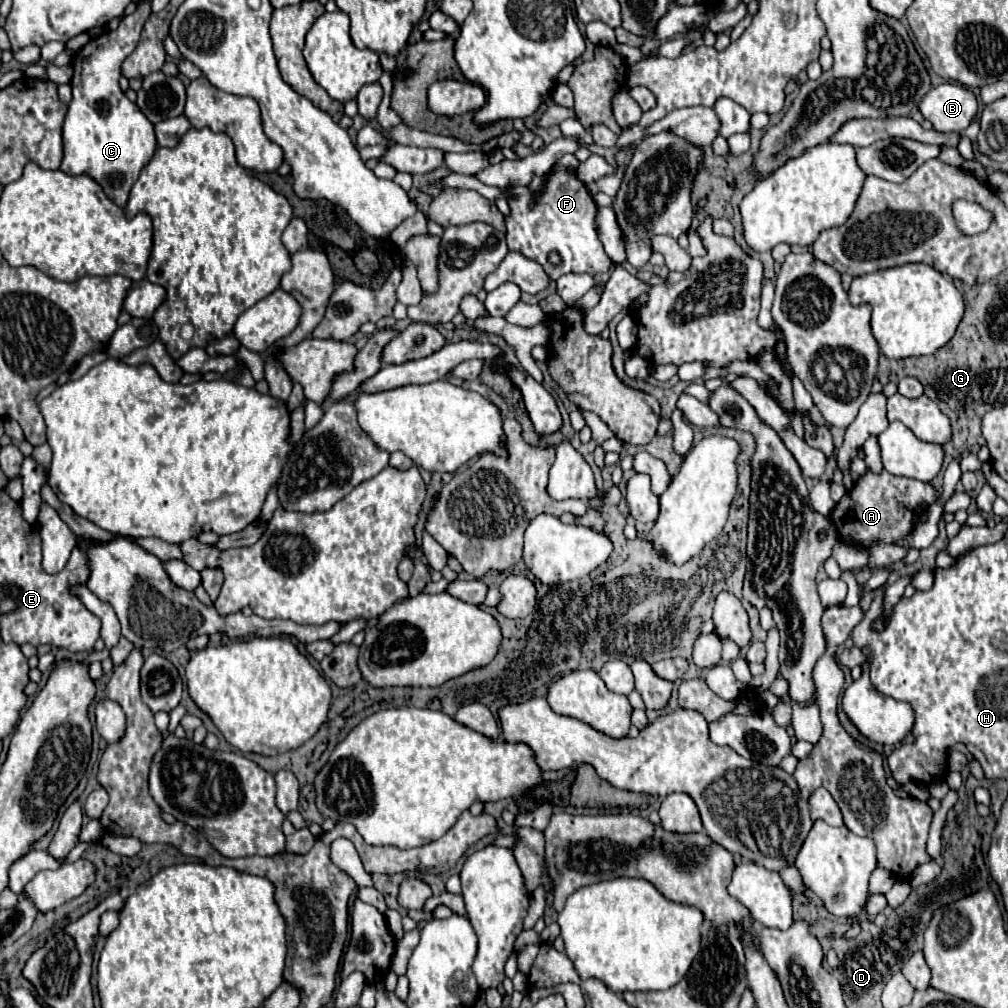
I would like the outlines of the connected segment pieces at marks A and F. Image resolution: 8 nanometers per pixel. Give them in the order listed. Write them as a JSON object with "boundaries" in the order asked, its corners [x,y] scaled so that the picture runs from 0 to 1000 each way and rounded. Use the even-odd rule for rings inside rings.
{"boundaries":[[[[860,466],[846,484],[830,498],[824,508],[824,524],[834,538],[842,538],[848,544],[854,544],[862,558],[860,563],[882,563],[884,560],[896,556],[902,544],[892,542],[890,538],[906,530],[908,520],[914,510],[930,496],[930,484],[922,478],[912,478],[896,472],[886,472],[880,466],[872,470]]],[[[553,167],[547,169],[543,175],[541,188],[535,196],[531,196],[529,206],[525,206],[525,190],[523,187],[507,187],[511,196],[505,198],[507,214],[501,216],[503,220],[503,244],[505,248],[515,248],[523,252],[523,256],[535,260],[547,278],[553,278],[564,270],[582,270],[582,272],[596,272],[604,270],[608,260],[600,252],[598,242],[590,228],[590,200],[582,190],[580,183],[570,175],[570,169]],[[553,250],[557,260],[547,262],[545,252]]]]}

